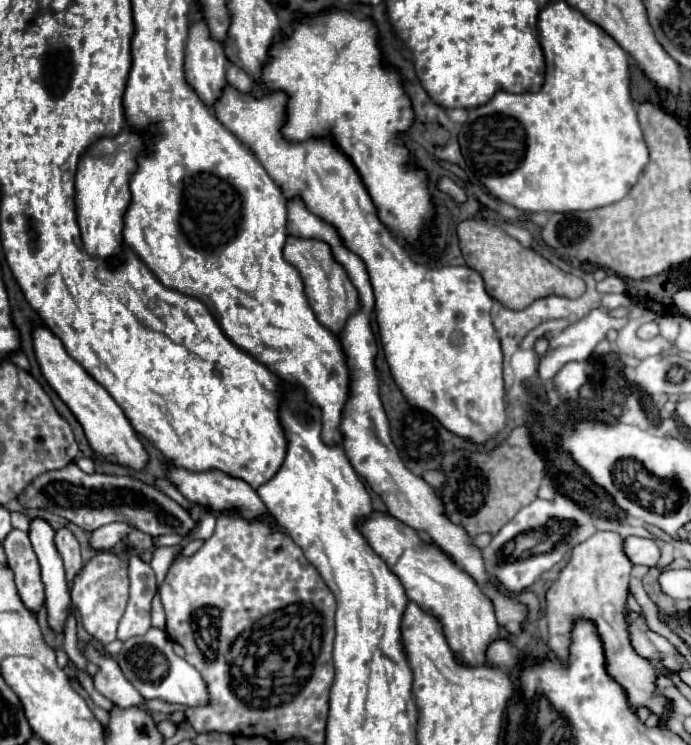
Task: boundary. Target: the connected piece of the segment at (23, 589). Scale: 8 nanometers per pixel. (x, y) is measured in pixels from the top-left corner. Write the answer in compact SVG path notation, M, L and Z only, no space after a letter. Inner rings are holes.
M11 530L7 538L3 540L3 548L9 560L11 570L15 572L15 584L17 592L23 600L23 604L37 616L45 602L45 592L43 592L43 582L41 582L41 572L39 572L39 562L37 556L29 544L29 538L21 530Z

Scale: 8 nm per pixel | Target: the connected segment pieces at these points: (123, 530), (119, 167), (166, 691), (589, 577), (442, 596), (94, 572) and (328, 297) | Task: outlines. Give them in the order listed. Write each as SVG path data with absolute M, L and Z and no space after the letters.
M111 522L107 526L101 526L93 532L91 536L91 546L97 550L109 550L113 548L123 536L127 536L129 532L133 532L133 526L125 524L125 522Z
M123 130L115 138L103 138L91 146L91 150L81 158L77 176L75 176L75 204L77 204L77 220L83 236L83 244L89 254L97 258L115 258L121 252L121 230L123 230L123 214L129 206L129 178L135 170L135 158L143 146L143 140L129 130Z
M149 628L147 634L125 640L117 654L117 664L125 678L149 700L157 698L183 706L199 706L207 702L207 690L201 674L189 666L185 658L179 658L173 652L173 640L161 628Z
M597 532L583 544L573 548L571 560L561 570L559 578L547 590L545 618L549 624L549 648L559 658L569 658L571 630L577 620L593 620L597 634L605 650L607 674L623 686L631 708L649 708L651 714L659 716L659 726L665 726L673 712L673 702L659 692L655 680L657 672L651 662L645 662L629 642L629 620L627 620L627 596L629 596L629 574L631 562L623 554L623 538L615 532Z
M373 512L361 522L359 530L365 534L371 548L385 560L389 570L401 580L407 598L441 620L451 650L465 664L485 664L485 650L499 638L499 624L491 600L481 592L477 582L451 562L449 556L437 550L437 546L423 542L411 526L405 526L389 514Z
M115 552L95 554L75 576L71 590L73 606L79 612L81 626L101 644L113 642L117 624L125 612L129 602L129 574L127 574L127 558Z
M287 234L283 256L287 262L291 262L299 270L309 304L317 320L329 332L339 336L341 330L345 328L347 318L353 316L361 308L361 302L357 302L357 290L353 290L353 282L349 282L349 276L345 274L345 270L341 270L341 266L333 262L333 250L329 250L325 242L313 242L313 238L289 238Z

